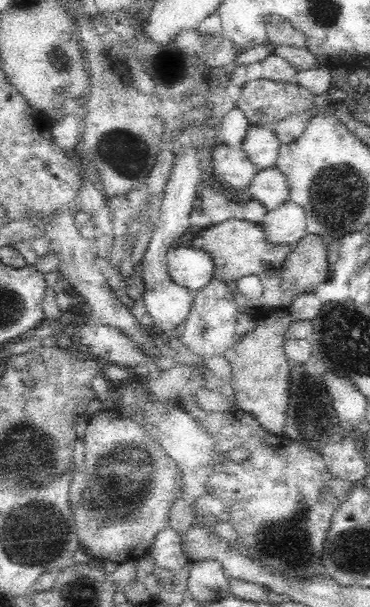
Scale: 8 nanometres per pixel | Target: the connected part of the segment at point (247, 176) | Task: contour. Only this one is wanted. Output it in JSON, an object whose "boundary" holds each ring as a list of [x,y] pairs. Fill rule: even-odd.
{"boundary":[[[216,142],[212,149],[212,168],[214,176],[220,177],[223,184],[245,193],[258,171],[249,161],[245,150],[234,150],[221,142]]]}

